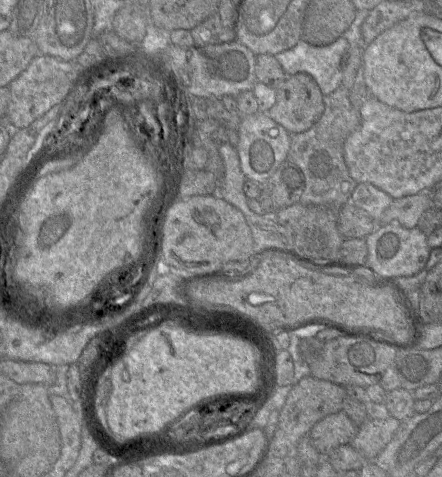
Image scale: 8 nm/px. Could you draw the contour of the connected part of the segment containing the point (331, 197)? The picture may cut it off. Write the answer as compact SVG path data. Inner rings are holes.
M340 85L324 96L324 112L320 119L307 131L290 136L288 159L295 163L304 175L304 190L299 203L339 210L350 201L356 181L349 175L344 162L343 145L348 136L360 124L360 112L349 100L350 91Z

